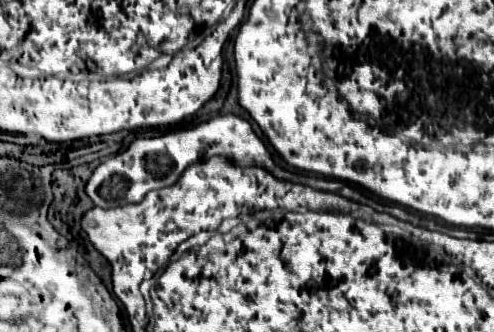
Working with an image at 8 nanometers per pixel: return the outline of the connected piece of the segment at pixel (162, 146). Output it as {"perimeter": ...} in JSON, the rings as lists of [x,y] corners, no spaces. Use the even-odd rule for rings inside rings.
{"perimeter":[[[236,114],[217,115],[214,118],[196,126],[188,128],[179,128],[161,134],[156,137],[138,137],[120,154],[108,158],[106,162],[102,162],[90,176],[88,184],[86,184],[86,194],[90,196],[90,200],[94,202],[94,206],[100,208],[114,208],[114,206],[122,206],[122,204],[136,204],[140,202],[150,190],[160,190],[166,186],[172,186],[180,174],[194,162],[202,162],[210,156],[230,156],[234,160],[238,160],[242,166],[262,166],[268,172],[272,172],[276,178],[284,178],[290,182],[300,182],[300,184],[308,184],[316,190],[324,190],[324,192],[338,192],[354,202],[360,204],[368,204],[380,212],[388,212],[400,220],[412,222],[416,226],[424,226],[428,230],[438,230],[444,232],[448,236],[454,236],[454,226],[448,226],[444,222],[438,222],[434,218],[410,212],[402,206],[396,204],[382,204],[378,200],[374,200],[372,196],[360,192],[358,188],[342,182],[342,180],[330,180],[330,178],[320,178],[320,176],[310,176],[310,174],[294,174],[294,172],[286,172],[282,166],[278,166],[270,154],[270,150],[266,148],[266,144],[254,134],[252,126],[240,118]]]}

